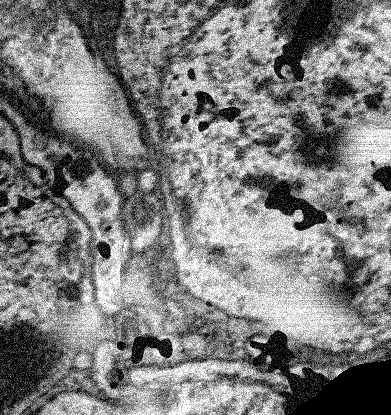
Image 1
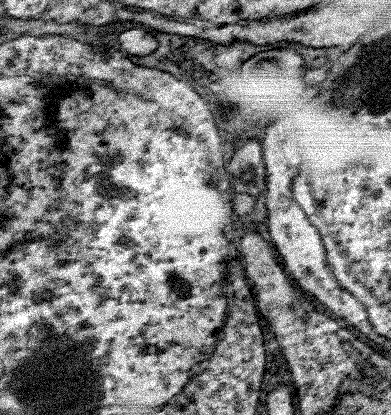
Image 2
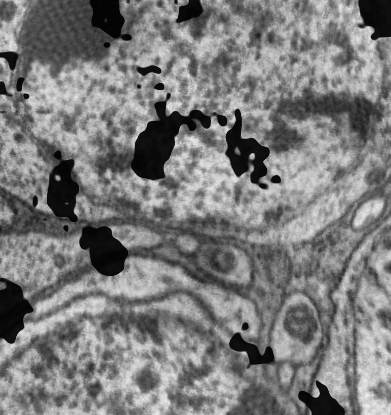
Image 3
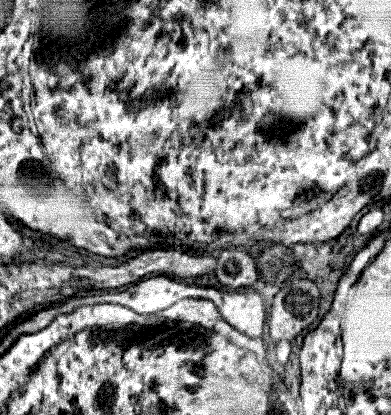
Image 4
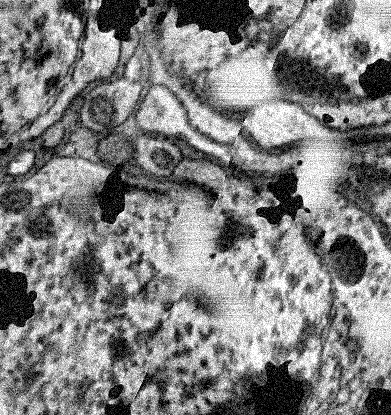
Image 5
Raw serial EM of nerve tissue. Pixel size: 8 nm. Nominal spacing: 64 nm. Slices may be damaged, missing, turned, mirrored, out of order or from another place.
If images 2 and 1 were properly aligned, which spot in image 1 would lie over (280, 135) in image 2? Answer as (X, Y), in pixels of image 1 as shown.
(115, 301)

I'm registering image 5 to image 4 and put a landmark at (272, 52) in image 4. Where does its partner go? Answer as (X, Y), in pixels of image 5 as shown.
(75, 349)

